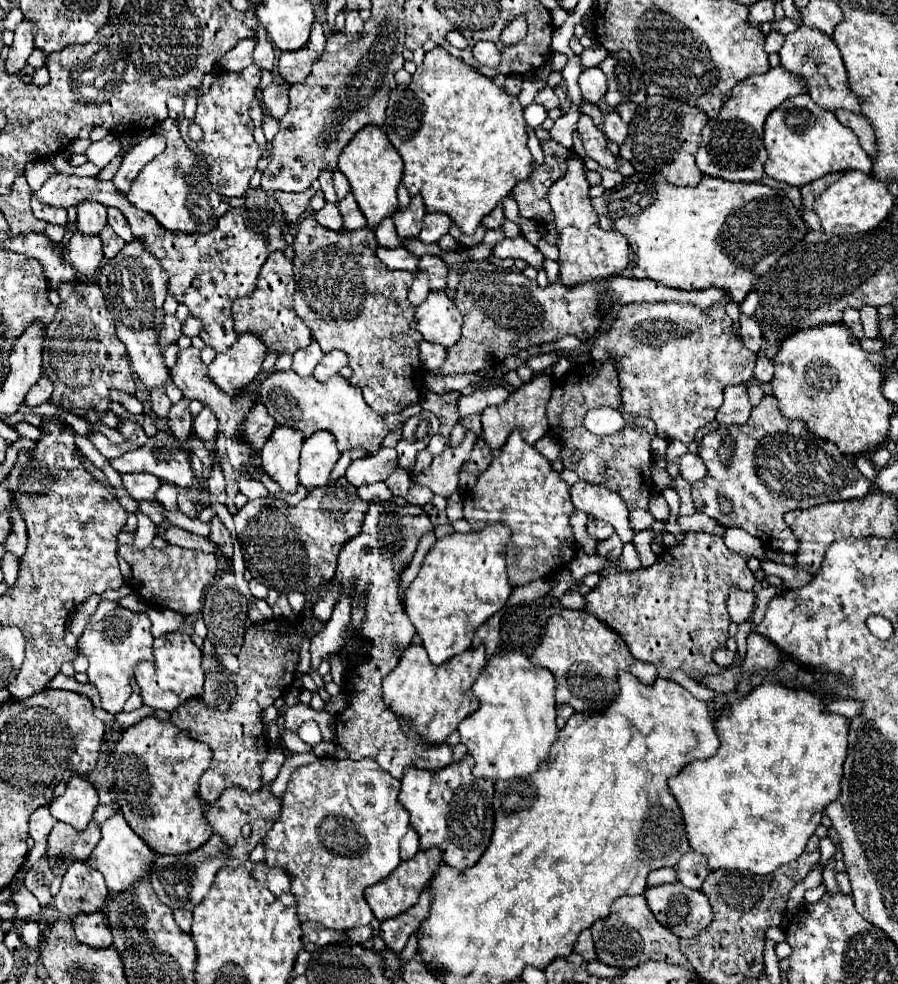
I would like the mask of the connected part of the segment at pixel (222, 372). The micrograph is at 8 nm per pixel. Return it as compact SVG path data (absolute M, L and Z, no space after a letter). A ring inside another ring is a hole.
M241 335L231 349L217 355L209 365L209 379L231 399L235 399L261 371L267 347L257 335Z

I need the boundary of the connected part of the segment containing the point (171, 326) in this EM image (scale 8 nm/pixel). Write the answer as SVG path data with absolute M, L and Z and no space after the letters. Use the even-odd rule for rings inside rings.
M167 315L165 321L163 321L163 327L159 331L159 351L165 353L165 349L171 345L171 343L177 343L177 339L181 337L181 321L177 321L177 317L173 315Z

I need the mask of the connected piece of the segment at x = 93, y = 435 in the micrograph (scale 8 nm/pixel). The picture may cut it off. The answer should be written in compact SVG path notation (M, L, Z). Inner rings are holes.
M93 431L89 433L88 438L95 445L95 447L97 447L99 452L108 460L115 459L123 455L125 452L138 448L135 444L129 441L118 444L113 443L103 434Z

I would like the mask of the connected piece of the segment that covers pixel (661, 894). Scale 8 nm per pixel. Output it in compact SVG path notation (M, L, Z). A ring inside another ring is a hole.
M679 881L677 883L667 883L667 885L647 887L647 891L643 895L645 895L647 905L649 905L651 913L655 915L655 919L663 927L673 931L677 937L695 937L703 929L707 929L707 925L713 919L713 911L711 911L711 905L709 905L707 897L701 891L689 889L683 883L679 883Z

